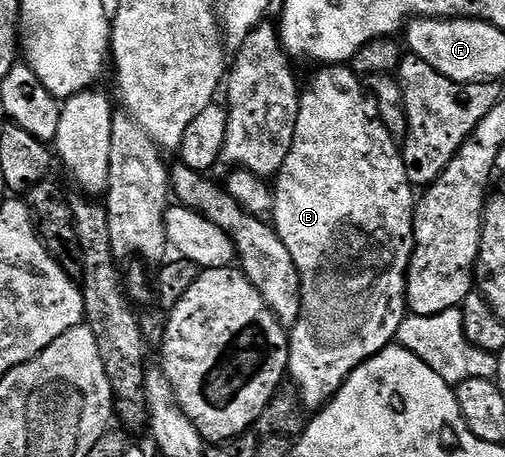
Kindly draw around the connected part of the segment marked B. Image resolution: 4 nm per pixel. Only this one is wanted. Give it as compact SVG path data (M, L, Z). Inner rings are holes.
M325 66L313 76L313 81L309 84L309 89L306 87L301 94L301 109L299 110L299 118L295 122L295 138L291 142L291 154L287 154L287 162L283 162L281 171L277 173L275 177L275 191L274 196L274 208L271 213L271 224L277 231L277 236L280 238L287 250L291 252L291 257L294 259L295 266L298 267L298 272L301 275L301 316L295 321L289 332L289 371L288 375L293 376L293 380L297 383L297 388L301 391L299 400L306 409L313 408L312 410L320 409L322 406L329 403L333 399L333 395L341 389L345 384L345 379L348 378L351 373L363 362L367 362L373 356L377 356L384 348L390 347L397 339L397 331L399 326L405 320L407 315L407 301L405 299L405 291L407 290L407 282L405 277L409 274L409 263L411 262L411 254L413 253L413 213L415 211L415 188L414 185L409 183L407 178L407 170L405 169L405 163L401 157L402 149L399 147L398 141L394 140L393 136L383 126L381 121L381 115L377 109L377 103L373 101L372 96L369 95L366 85L363 80L360 80L355 73L352 72L352 67L349 66Z

